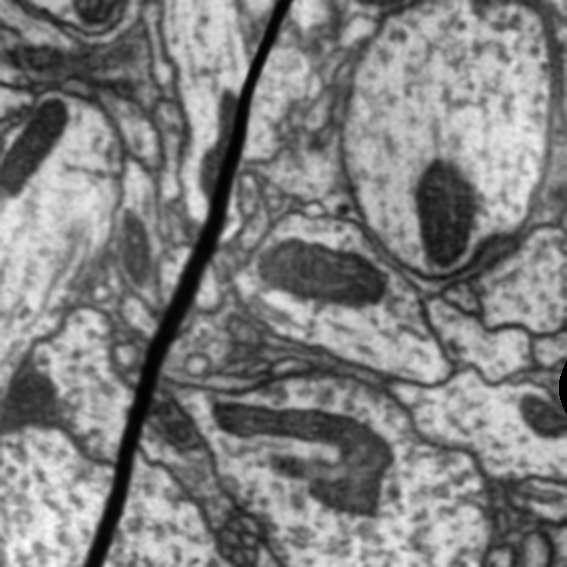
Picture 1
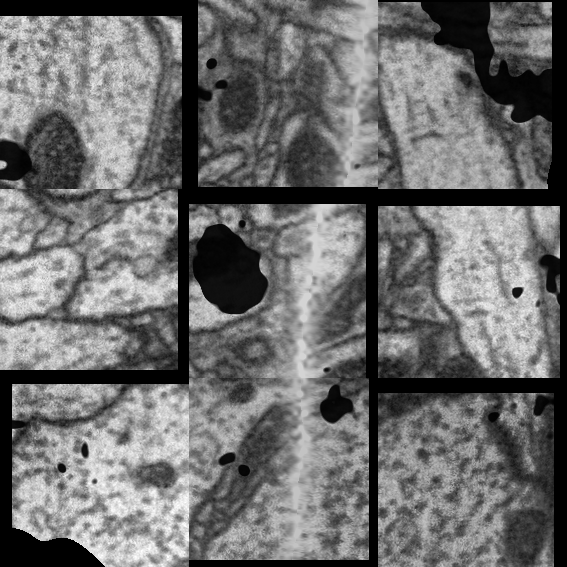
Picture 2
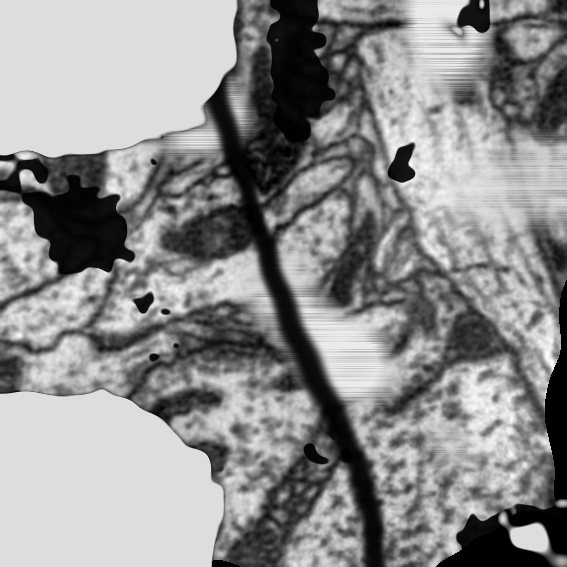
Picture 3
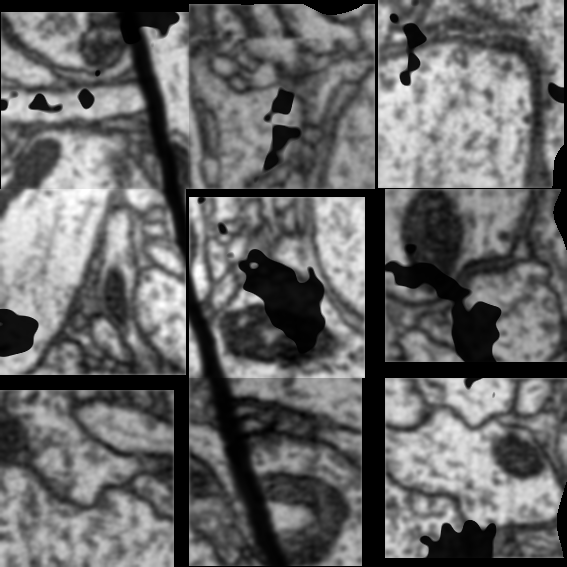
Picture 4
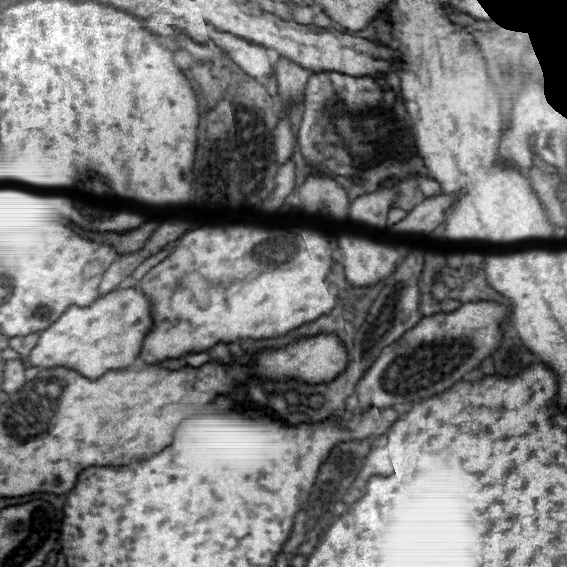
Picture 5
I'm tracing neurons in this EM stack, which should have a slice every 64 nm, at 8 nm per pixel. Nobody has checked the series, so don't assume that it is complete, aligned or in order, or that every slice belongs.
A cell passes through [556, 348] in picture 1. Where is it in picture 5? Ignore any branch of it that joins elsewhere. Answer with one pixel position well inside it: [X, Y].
[13, 378]

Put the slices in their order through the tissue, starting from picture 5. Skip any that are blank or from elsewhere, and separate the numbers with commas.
5, 2, 3, 4, 1

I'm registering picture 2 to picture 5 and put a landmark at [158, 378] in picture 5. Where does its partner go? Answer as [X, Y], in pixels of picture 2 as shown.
[93, 328]

